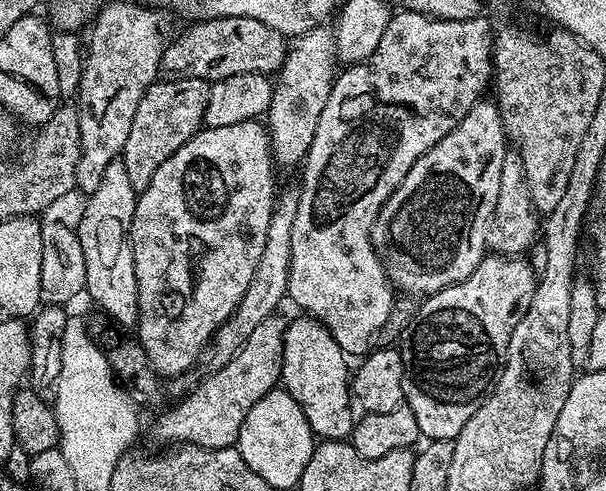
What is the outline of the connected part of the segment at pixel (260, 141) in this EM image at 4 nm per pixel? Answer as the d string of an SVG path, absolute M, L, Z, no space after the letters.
M254 120L225 127L201 128L188 142L181 144L157 172L153 172L153 180L149 180L149 188L145 188L136 197L133 224L131 225L131 247L133 248L133 264L139 289L139 320L137 323L137 341L145 348L155 373L170 380L183 374L199 357L204 357L215 330L229 320L229 316L241 304L241 296L245 296L245 288L249 288L249 280L253 280L253 272L257 272L257 260L261 260L261 248L265 248L265 231L269 228L269 216L275 206L277 189L275 190L275 173L277 167L271 157L271 136L262 121Z

